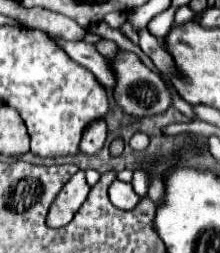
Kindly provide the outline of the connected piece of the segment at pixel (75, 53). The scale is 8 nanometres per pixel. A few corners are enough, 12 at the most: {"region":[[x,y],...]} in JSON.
{"region":[[50,39],[66,55],[88,69],[100,85],[114,85],[108,59],[84,41]]}

